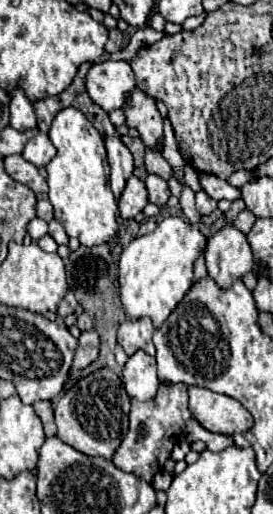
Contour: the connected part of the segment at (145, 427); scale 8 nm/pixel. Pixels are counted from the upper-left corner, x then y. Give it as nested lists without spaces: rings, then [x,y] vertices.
[[[161,383],[157,395],[151,401],[131,399],[129,431],[113,455],[113,463],[119,469],[127,473],[135,473],[137,477],[149,483],[153,481],[155,473],[161,469],[161,463],[169,459],[171,449],[177,443],[177,437],[181,435],[187,419],[191,417],[189,405],[187,405],[187,389],[189,387],[183,383],[177,383],[177,385]]]

